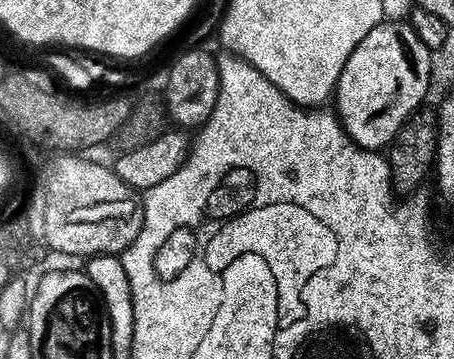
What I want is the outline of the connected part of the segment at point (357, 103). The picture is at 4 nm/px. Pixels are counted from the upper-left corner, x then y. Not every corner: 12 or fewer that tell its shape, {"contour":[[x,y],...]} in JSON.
{"contour":[[372,30],[337,80],[336,111],[386,144],[414,100],[394,100],[426,52],[382,52]]}

